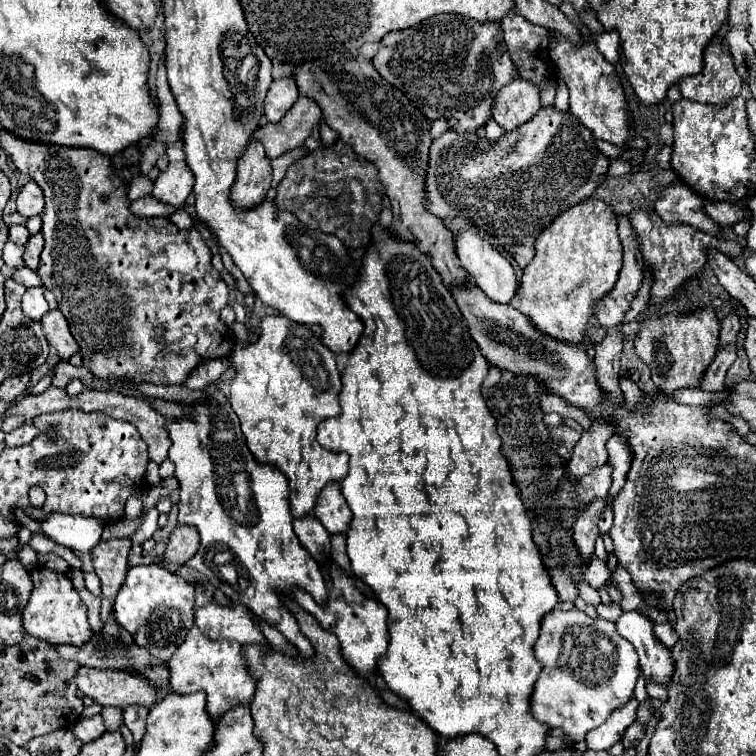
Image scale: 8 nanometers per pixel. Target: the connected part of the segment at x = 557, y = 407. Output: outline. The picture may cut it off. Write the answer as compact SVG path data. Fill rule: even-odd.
M542 395L540 397L540 405L542 405L544 413L558 413L562 417L572 417L584 429L588 427L588 413L584 409L580 409L580 407L574 407L574 405L566 403L566 399L562 399L558 395Z

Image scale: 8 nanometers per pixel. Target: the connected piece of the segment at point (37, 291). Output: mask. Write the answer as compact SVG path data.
M28 287L22 297L22 309L30 319L40 321L40 317L48 311L48 303L44 299L44 287Z

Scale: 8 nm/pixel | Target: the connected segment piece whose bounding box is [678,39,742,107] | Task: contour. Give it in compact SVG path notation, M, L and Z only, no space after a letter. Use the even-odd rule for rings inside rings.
M712 39L704 53L704 69L696 77L686 77L678 83L684 99L704 105L724 105L740 95L742 79L736 73L728 49Z

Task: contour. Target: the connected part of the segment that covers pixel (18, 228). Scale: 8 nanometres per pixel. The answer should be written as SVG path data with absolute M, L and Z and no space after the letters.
M12 225L12 227L8 227L8 237L10 237L10 241L14 241L16 245L26 245L26 241L28 241L28 229L26 229L26 225Z

